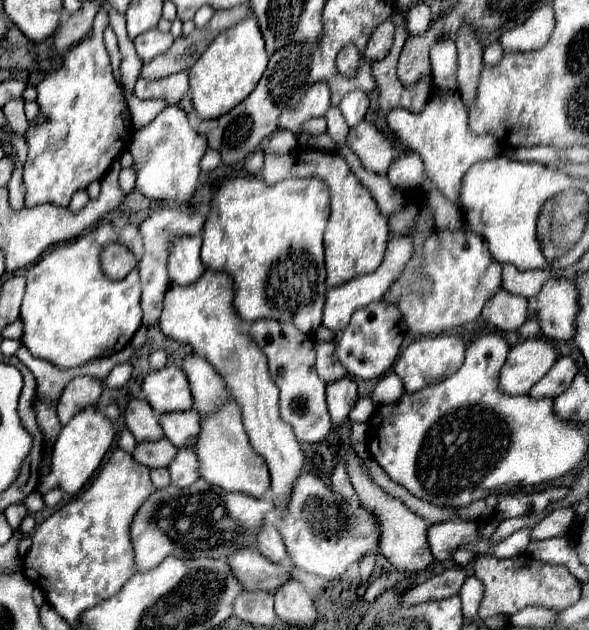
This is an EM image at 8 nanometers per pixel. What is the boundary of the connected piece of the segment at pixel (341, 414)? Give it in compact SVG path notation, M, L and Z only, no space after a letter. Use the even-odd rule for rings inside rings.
M346 376L346 378L326 386L326 396L328 396L328 412L332 418L332 424L338 428L348 420L348 414L358 400L356 382Z

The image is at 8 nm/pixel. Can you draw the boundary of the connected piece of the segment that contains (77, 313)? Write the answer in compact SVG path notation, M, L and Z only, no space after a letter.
M102 222L92 232L82 234L78 240L56 246L52 252L44 254L44 258L32 264L26 270L26 296L22 302L20 318L24 320L24 336L22 342L30 350L34 358L42 358L52 362L54 366L66 370L74 366L82 366L94 358L112 356L124 350L136 330L142 324L142 308L140 308L140 276L138 268L134 268L122 280L110 280L100 268L100 254L106 244L118 242L118 232L110 222Z

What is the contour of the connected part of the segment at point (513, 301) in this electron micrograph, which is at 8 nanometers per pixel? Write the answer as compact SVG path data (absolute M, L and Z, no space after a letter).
M500 290L484 306L482 318L504 332L514 332L528 320L528 300Z

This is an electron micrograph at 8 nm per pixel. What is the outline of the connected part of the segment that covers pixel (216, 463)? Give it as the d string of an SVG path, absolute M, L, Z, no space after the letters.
M230 400L214 414L202 414L202 434L196 442L196 454L200 460L200 474L208 484L220 486L228 492L244 492L254 498L262 498L270 488L270 474L266 462L254 452L248 442L240 420L240 406Z

